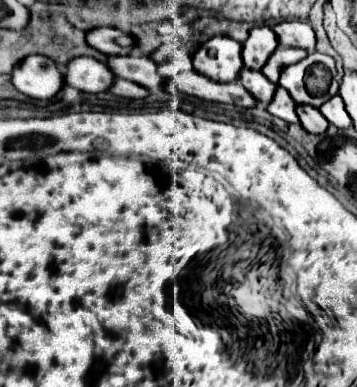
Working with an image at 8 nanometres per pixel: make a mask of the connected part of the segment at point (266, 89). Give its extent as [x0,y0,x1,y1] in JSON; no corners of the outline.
[240,67,276,103]

